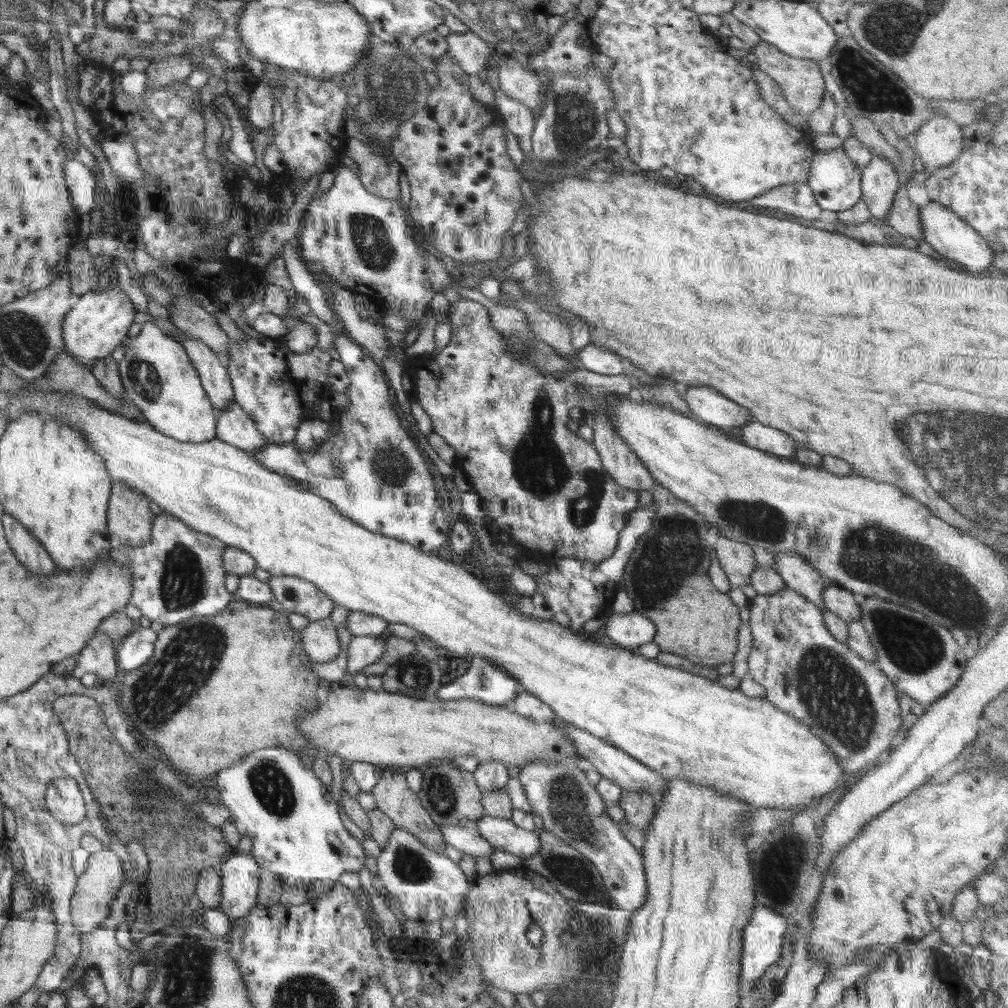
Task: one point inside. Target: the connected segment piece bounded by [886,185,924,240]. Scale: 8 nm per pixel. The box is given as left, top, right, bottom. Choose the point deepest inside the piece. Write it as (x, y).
(903, 216)

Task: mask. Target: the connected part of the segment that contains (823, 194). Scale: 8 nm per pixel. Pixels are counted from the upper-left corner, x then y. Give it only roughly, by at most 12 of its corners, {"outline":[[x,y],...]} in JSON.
{"outline":[[842,147],[817,151],[809,179],[822,210],[863,198],[861,169]]}

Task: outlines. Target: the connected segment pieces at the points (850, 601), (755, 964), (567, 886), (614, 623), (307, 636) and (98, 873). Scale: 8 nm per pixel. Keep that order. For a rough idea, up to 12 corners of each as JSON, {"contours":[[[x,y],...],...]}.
{"contours":[[[828,584],[823,601],[846,622],[860,618],[859,596]],[[756,906],[742,932],[740,989],[780,958],[787,926]],[[555,834],[524,862],[570,902],[612,906],[598,869]],[[610,611],[606,636],[636,650],[654,638],[654,623],[636,611]],[[332,616],[309,622],[301,641],[312,661],[340,654]],[[112,849],[92,853],[71,898],[81,934],[110,914],[124,869]]]}

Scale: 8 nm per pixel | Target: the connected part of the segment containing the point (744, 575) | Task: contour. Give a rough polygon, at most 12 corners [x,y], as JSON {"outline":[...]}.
{"outline":[[722,537],[714,548],[731,588],[757,568],[748,543]]}

